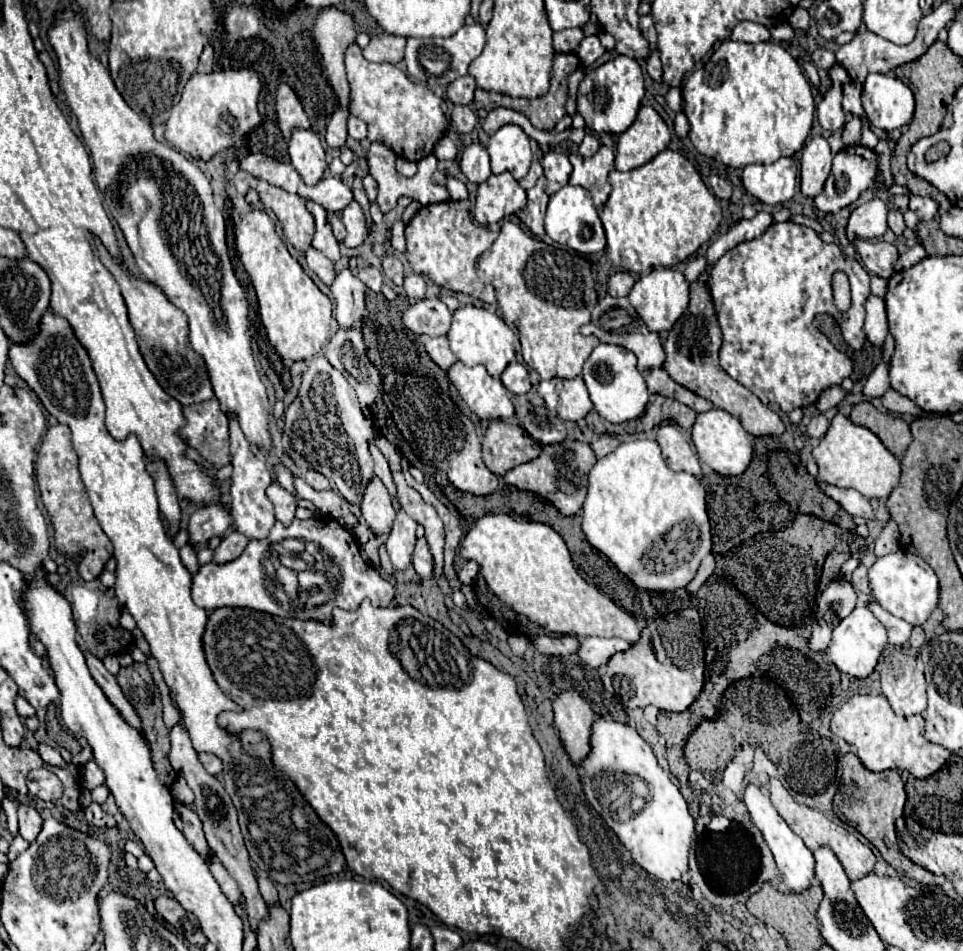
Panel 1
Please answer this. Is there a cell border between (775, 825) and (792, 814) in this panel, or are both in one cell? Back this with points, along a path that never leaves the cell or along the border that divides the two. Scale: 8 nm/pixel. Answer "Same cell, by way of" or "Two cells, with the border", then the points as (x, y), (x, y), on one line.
Two cells, with the border (772, 803), (780, 817), (786, 821), (788, 827), (798, 837), (801, 837), (806, 847), (813, 852)

